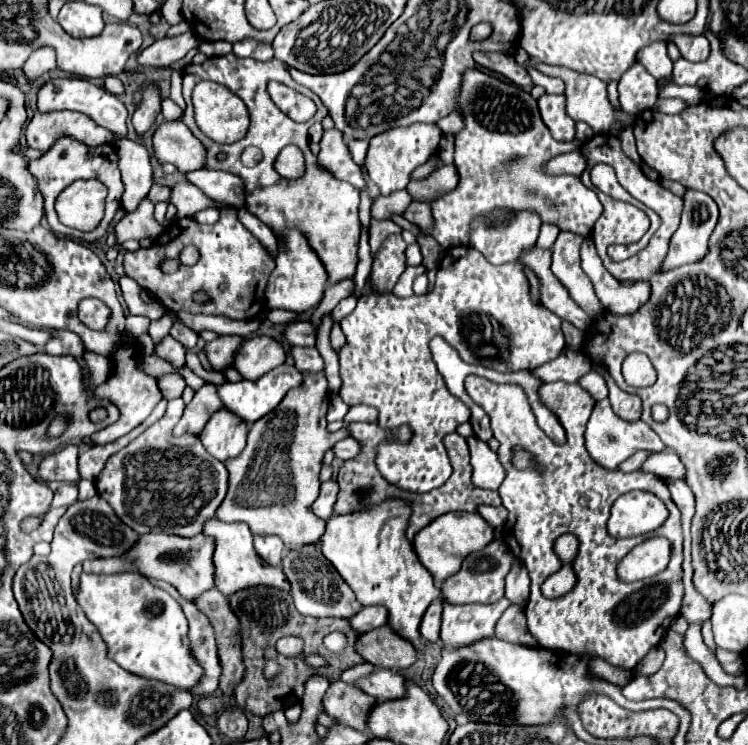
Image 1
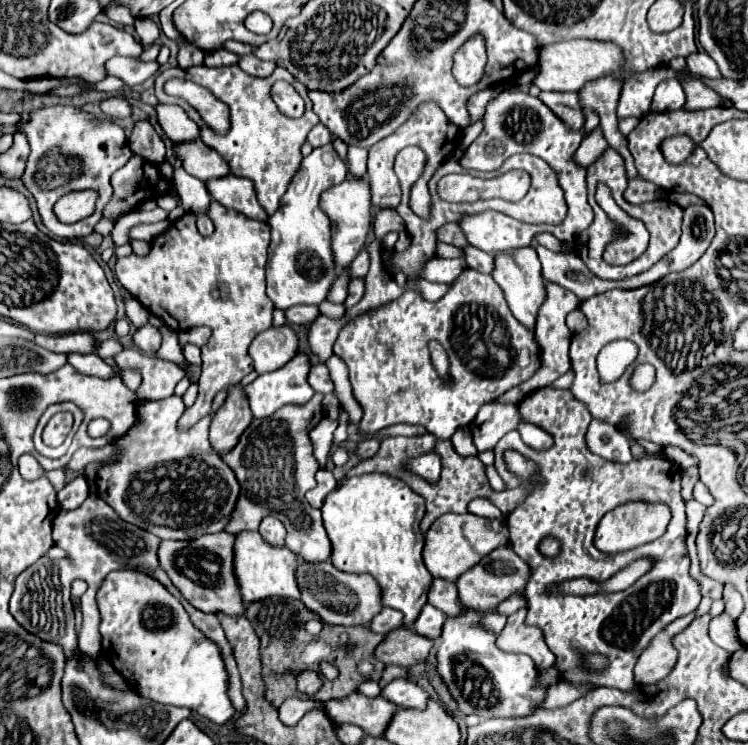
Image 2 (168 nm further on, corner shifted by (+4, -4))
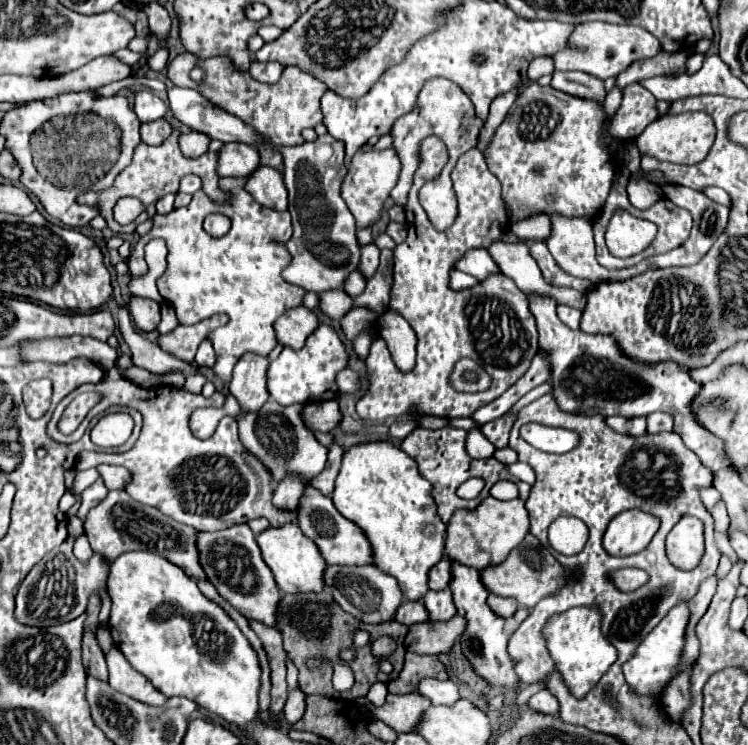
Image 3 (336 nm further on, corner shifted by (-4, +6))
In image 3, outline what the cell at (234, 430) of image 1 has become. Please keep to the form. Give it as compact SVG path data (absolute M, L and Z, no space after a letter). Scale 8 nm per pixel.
M244 354L234 368L230 380L230 392L244 410L260 410L270 398L266 388L266 370L270 366L268 356Z

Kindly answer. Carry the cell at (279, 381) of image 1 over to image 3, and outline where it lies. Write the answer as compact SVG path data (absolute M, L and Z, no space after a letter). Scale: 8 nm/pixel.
M320 324L310 338L306 340L304 348L292 350L286 346L280 356L268 368L268 392L270 396L282 404L306 404L306 402L320 402L332 400L338 396L336 390L336 374L348 366L348 352L344 342L340 340L334 326Z

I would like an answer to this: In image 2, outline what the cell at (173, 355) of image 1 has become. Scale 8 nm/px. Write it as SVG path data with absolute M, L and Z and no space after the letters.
M146 324L146 326L142 326L140 330L136 330L134 342L136 342L136 346L138 346L144 354L150 354L150 352L156 352L156 350L160 348L162 336L160 336L160 332L158 332L154 326Z

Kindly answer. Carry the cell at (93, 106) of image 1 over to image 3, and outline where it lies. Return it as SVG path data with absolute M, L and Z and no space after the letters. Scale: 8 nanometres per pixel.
M150 90L136 92L134 96L134 112L140 122L152 122L156 118L164 118L168 112L168 106Z

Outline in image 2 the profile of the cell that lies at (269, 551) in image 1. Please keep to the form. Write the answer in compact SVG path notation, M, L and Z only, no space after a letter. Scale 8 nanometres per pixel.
M272 516L264 518L262 524L260 524L260 528L258 528L258 532L264 538L264 542L268 542L270 546L278 546L278 548L284 546L284 534L286 534L286 530L284 530L284 526L282 526L280 520L276 520Z

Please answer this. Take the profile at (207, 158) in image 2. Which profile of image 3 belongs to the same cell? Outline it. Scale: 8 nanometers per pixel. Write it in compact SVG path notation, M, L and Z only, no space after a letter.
M240 142L224 144L224 148L218 152L218 174L248 178L260 166L258 156L258 150L254 150L252 146Z

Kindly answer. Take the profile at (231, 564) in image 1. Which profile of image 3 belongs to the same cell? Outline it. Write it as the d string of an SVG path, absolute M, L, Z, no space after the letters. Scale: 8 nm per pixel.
M290 522L280 528L268 528L266 532L258 534L258 546L262 550L264 562L270 566L280 590L284 592L322 592L324 590L324 570L326 562L318 550L318 546L302 534L300 526Z

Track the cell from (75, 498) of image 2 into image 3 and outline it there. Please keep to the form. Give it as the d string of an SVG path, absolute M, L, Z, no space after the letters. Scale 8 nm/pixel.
M102 478L96 480L90 488L86 488L86 490L82 492L82 506L80 506L80 510L78 510L78 518L84 522L86 516L88 516L88 512L90 512L90 508L94 508L98 502L102 502L106 494L108 494L108 488L104 486Z

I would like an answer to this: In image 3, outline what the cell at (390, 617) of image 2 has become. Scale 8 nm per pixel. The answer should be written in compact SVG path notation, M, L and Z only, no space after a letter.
M418 600L416 602L404 602L396 612L396 620L406 624L406 626L412 626L412 624L428 620L428 610L424 610L424 602L418 602Z

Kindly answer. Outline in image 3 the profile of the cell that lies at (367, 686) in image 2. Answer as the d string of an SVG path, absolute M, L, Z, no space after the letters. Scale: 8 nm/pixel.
M376 682L376 684L372 684L370 686L370 692L368 692L368 702L372 702L374 706L382 706L386 702L386 694L388 694L388 690L386 690L386 684L382 684L382 682Z

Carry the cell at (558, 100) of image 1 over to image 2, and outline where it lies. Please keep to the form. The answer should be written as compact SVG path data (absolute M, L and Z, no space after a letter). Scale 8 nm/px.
M540 92L540 100L556 114L568 128L580 130L584 126L582 108L578 106L578 94L576 92Z

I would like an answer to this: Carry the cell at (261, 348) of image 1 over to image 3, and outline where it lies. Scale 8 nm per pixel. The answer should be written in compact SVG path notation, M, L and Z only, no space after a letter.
M298 306L292 310L286 310L274 324L278 342L284 346L292 346L294 350L300 350L306 342L306 338L316 330L318 316L314 310L308 310L306 306Z

